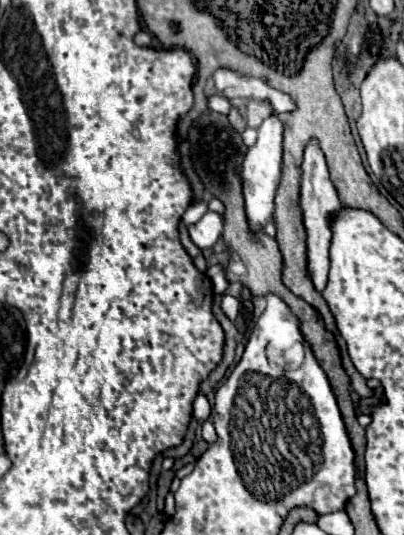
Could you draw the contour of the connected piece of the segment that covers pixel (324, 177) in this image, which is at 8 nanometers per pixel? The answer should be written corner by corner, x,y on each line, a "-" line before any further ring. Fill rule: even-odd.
312,138
306,148
304,148
304,160
302,160
302,186
300,186
300,208
304,214
304,228
306,228
306,248
308,248
308,264
306,264
306,276
312,280
314,288
322,292
326,288
326,278
328,278
328,268
330,268
330,258
328,258
328,248
330,248
330,238
332,232
328,228
328,218
336,214
342,204
338,198
338,192
330,180
330,172
326,166
326,158
320,150
320,144
316,138

